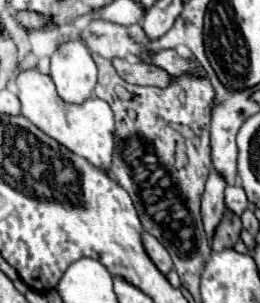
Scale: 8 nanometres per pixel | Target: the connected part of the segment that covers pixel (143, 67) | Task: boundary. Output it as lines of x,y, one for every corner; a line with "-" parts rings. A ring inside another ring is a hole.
113,58
113,66
117,70
117,74
129,82
129,84
141,84
141,86
167,86
171,82
171,76
149,64
149,62
137,62
137,64
131,64
123,58

